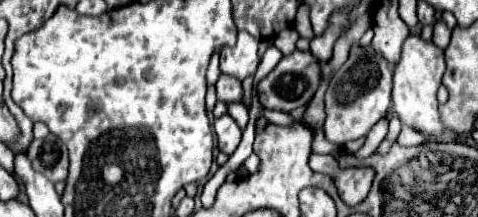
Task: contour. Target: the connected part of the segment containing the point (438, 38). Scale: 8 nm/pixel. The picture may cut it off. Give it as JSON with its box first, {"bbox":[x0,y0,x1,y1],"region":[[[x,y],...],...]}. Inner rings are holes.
{"bbox":[432,21,450,49],"region":[[[436,21],[432,41],[434,41],[440,49],[446,49],[446,45],[450,43],[450,29],[448,29],[448,25],[446,25],[444,21]]]}

